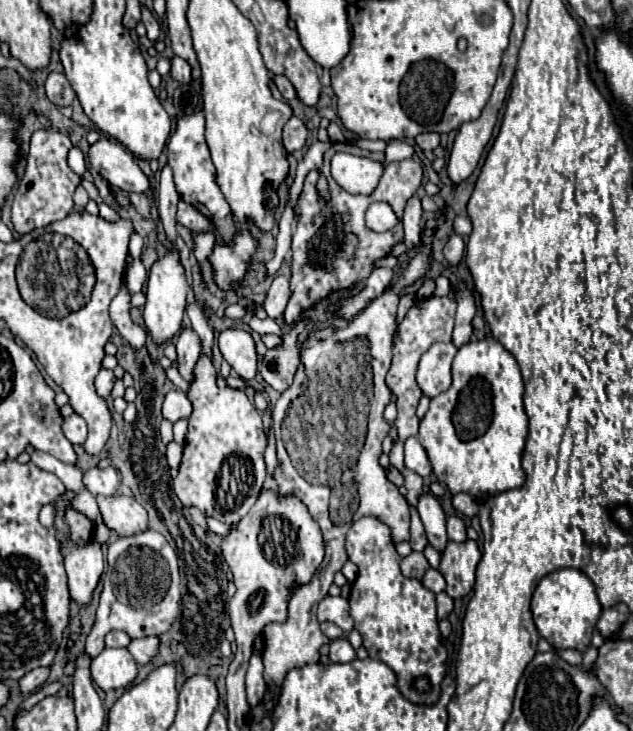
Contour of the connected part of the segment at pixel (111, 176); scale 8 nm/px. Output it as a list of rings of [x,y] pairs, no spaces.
[[[99,138],[89,146],[89,164],[101,174],[113,188],[125,192],[145,192],[149,188],[147,176],[141,172],[137,160],[117,142],[109,138]]]

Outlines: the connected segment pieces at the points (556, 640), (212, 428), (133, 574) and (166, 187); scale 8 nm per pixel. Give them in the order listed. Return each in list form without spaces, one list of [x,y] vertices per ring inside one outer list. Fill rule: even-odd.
[[[563,568],[545,576],[537,584],[531,600],[533,622],[541,638],[555,648],[573,648],[579,652],[585,652],[591,646],[591,636],[601,610],[603,608],[595,594],[595,584],[583,572],[573,568]]]
[[[201,356],[197,362],[197,380],[189,388],[189,400],[193,404],[193,412],[189,416],[189,432],[185,436],[185,452],[179,466],[179,474],[175,478],[175,494],[183,502],[185,508],[195,506],[201,510],[203,516],[217,518],[225,524],[237,524],[255,504],[263,480],[265,480],[265,448],[267,448],[267,434],[261,422],[261,416],[253,402],[247,398],[243,390],[233,388],[217,388],[217,370],[207,356]]]
[[[147,530],[137,536],[117,538],[113,544],[109,544],[107,560],[109,566],[103,578],[97,618],[85,640],[85,654],[89,658],[95,658],[103,650],[103,638],[109,630],[124,631],[131,638],[159,636],[167,632],[181,614],[179,558],[159,532]],[[129,604],[135,604],[135,608]]]
[[[169,164],[161,168],[161,178],[159,178],[159,194],[157,194],[157,204],[159,204],[159,220],[165,226],[165,232],[169,240],[175,240],[176,229],[176,212],[179,194],[173,184],[173,172]]]

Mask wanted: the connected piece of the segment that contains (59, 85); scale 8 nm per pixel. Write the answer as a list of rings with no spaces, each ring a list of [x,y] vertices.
[[[51,72],[47,82],[45,82],[45,90],[47,90],[47,98],[57,104],[57,106],[71,106],[75,92],[69,84],[69,80],[65,78],[65,74],[59,72]]]

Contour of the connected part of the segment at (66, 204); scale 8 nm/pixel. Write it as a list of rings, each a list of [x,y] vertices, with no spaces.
[[[35,130],[27,154],[25,174],[13,198],[13,224],[19,234],[27,234],[35,228],[43,228],[55,220],[63,220],[73,208],[73,192],[81,178],[67,166],[67,154],[71,150],[67,134],[55,130]]]

